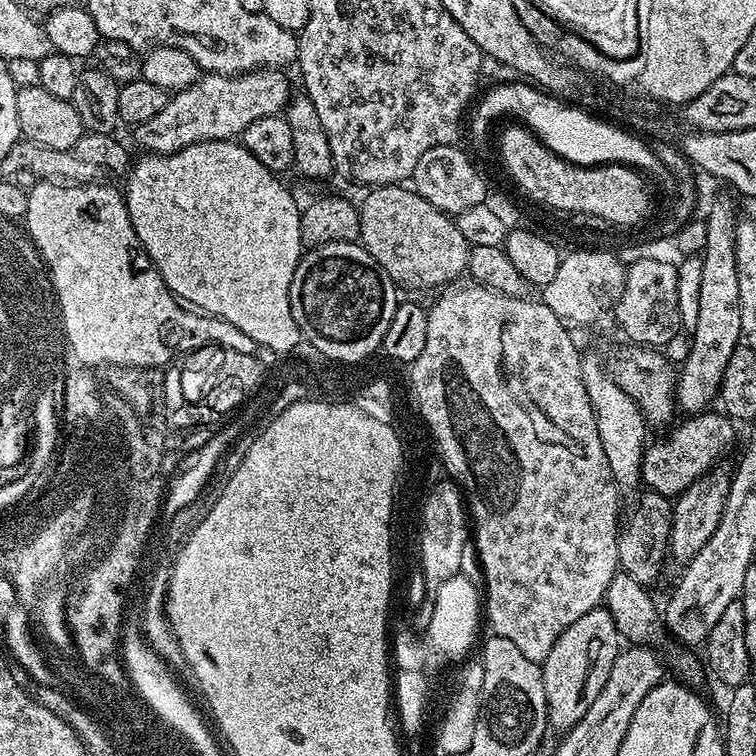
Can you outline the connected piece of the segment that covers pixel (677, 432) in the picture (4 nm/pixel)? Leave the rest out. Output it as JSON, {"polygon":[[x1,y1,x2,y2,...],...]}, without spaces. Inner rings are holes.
{"polygon":[[705,410,685,420,688,420,685,424,677,423,671,429,673,432,668,440,660,440,657,444,649,443,645,447,644,461,640,467,640,478,645,489,669,498,679,496,699,476,713,471,717,467,716,455,736,440,737,425,723,411]]}

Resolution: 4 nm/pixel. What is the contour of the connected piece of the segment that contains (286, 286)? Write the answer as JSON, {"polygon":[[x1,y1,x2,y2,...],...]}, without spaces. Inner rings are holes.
{"polygon":[[207,140,186,146,182,150,172,152,168,156,158,156,155,154,141,155,141,160,131,165,127,173,126,181,128,185,123,185,122,195,130,222,138,234,140,244,148,256,152,259,152,264,160,272,161,278,166,282,166,286,181,301,187,302,193,309,199,310,209,316,220,316,226,322,238,326,242,334,249,336,253,342,262,347,270,347,271,350,293,351,297,347,296,343,301,343,300,328,294,322,294,314,290,310,290,282,294,278,294,270,298,266,302,255,302,245,300,243,300,214,301,205,296,205,296,200,292,197,292,192,283,184,281,177,277,173,271,172,250,150,246,150,243,143,236,140]]}

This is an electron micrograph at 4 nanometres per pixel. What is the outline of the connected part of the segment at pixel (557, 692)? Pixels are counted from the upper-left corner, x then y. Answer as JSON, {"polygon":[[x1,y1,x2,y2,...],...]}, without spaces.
{"polygon":[[607,607,591,608,578,622,574,622,554,642,550,654,542,662,544,689,548,703,548,726,554,733,565,734,587,714,610,670,622,651,622,637]]}

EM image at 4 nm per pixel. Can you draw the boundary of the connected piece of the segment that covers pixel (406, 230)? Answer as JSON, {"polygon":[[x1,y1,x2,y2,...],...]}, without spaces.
{"polygon":[[382,184,371,189,364,201,359,201,360,238,368,253,375,258,378,266,397,286,404,284,436,284,442,286,447,282,461,279,468,272,468,253,470,243,456,225,455,219,447,212,438,209,426,198,422,198,411,187,400,184]]}

